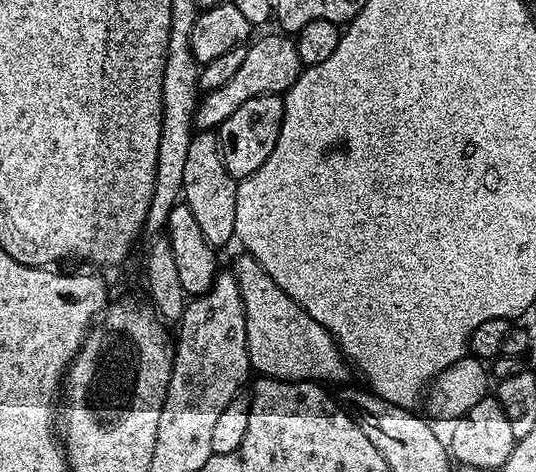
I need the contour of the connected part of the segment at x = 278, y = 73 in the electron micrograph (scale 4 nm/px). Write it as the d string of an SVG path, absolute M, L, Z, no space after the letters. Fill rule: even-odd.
M279 31L274 32L268 37L256 36L247 45L247 54L241 63L241 68L229 78L229 83L225 83L225 87L200 96L199 106L195 109L196 130L218 130L219 126L225 123L225 119L229 119L229 115L233 115L233 111L241 107L241 103L266 93L286 94L287 90L293 87L293 83L297 83L300 73L305 68L301 63L301 55L297 55L297 47L290 36Z

